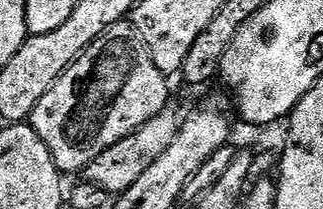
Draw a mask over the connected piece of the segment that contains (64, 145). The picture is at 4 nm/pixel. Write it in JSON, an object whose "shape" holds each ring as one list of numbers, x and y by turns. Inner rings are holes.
{"shape":[[122,22,111,27,98,40,91,42,87,50,68,70,57,79,55,86,39,98,31,117,31,127,47,146,51,158,63,174,69,172,84,173,86,166,95,162,103,150,115,146,123,138,127,138,137,128,151,122,170,103,169,84,166,73,151,62,151,54,134,30,132,23]]}

